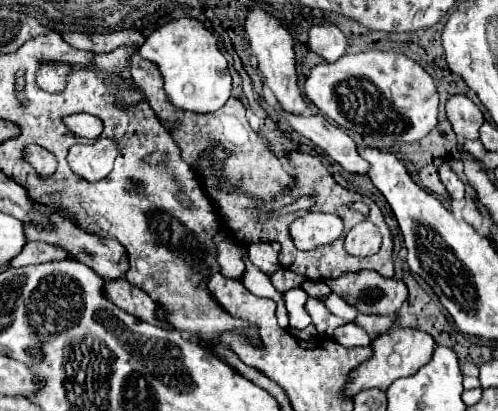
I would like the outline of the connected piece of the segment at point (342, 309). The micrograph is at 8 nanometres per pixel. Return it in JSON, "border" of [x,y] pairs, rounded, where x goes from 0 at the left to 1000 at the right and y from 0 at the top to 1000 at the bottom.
{"border":[[[661,715],[657,725],[649,725],[649,735],[653,735],[653,745],[673,764],[673,769],[681,769],[681,774],[689,774],[689,779],[697,779],[697,783],[709,783],[713,774],[717,774],[717,764],[721,764],[721,754],[713,749],[713,745],[705,745],[705,740],[697,740],[689,725],[681,725],[677,715]]]}

